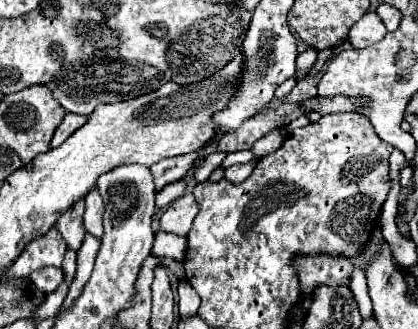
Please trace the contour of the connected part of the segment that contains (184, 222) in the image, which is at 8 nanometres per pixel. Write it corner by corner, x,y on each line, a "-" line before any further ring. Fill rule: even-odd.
185,192
181,198
177,198
169,210
161,216
161,230
173,232
177,236
187,236
189,228
197,216
197,200
191,192

